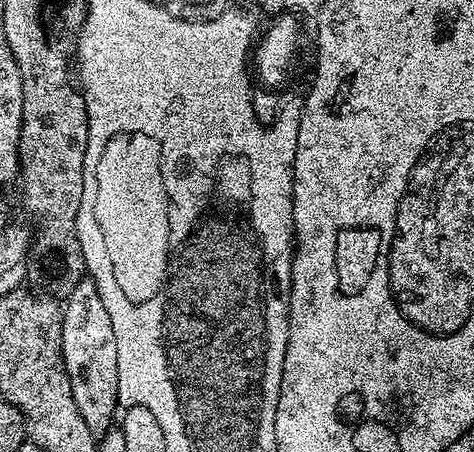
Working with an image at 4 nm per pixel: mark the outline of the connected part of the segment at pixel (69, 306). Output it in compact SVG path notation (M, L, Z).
M86 279L77 284L75 291L71 291L64 302L61 318L63 363L67 367L67 379L71 379L71 395L75 399L75 407L79 407L83 423L91 427L94 435L104 435L114 428L119 413L119 354L115 352L115 331L111 331L111 315L107 315L107 307L103 307L96 281Z

